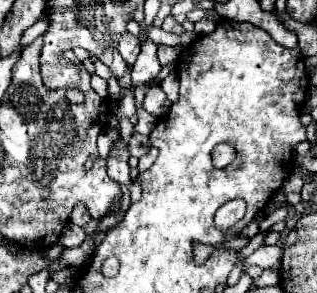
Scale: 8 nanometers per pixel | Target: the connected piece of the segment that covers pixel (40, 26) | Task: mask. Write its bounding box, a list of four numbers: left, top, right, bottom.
[20,17,49,51]

